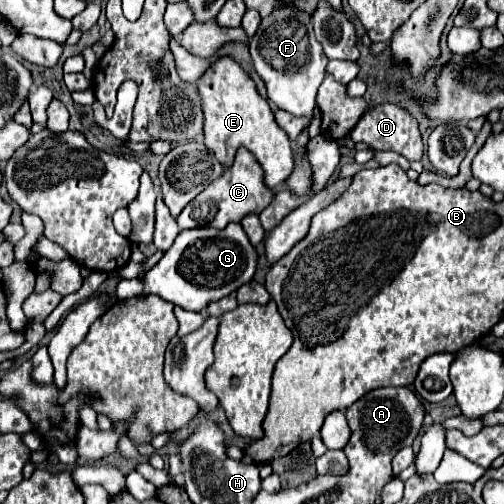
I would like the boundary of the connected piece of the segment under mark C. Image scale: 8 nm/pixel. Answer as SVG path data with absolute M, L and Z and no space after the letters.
M238 149L232 165L226 167L222 177L212 181L186 209L178 215L180 229L194 229L194 227L214 227L224 229L228 223L238 223L244 215L256 213L260 215L270 201L274 199L274 189L264 185L264 173L254 155L248 149Z

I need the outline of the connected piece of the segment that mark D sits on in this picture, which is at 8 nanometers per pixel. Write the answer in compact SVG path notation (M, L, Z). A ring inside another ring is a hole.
M394 103L372 105L368 111L364 111L360 121L352 129L350 137L352 137L352 141L366 143L370 149L396 151L402 157L406 157L408 161L420 161L422 153L424 153L422 137L420 137L420 129L418 129L416 117L410 111L406 111L406 109L402 109L400 105L394 105Z

